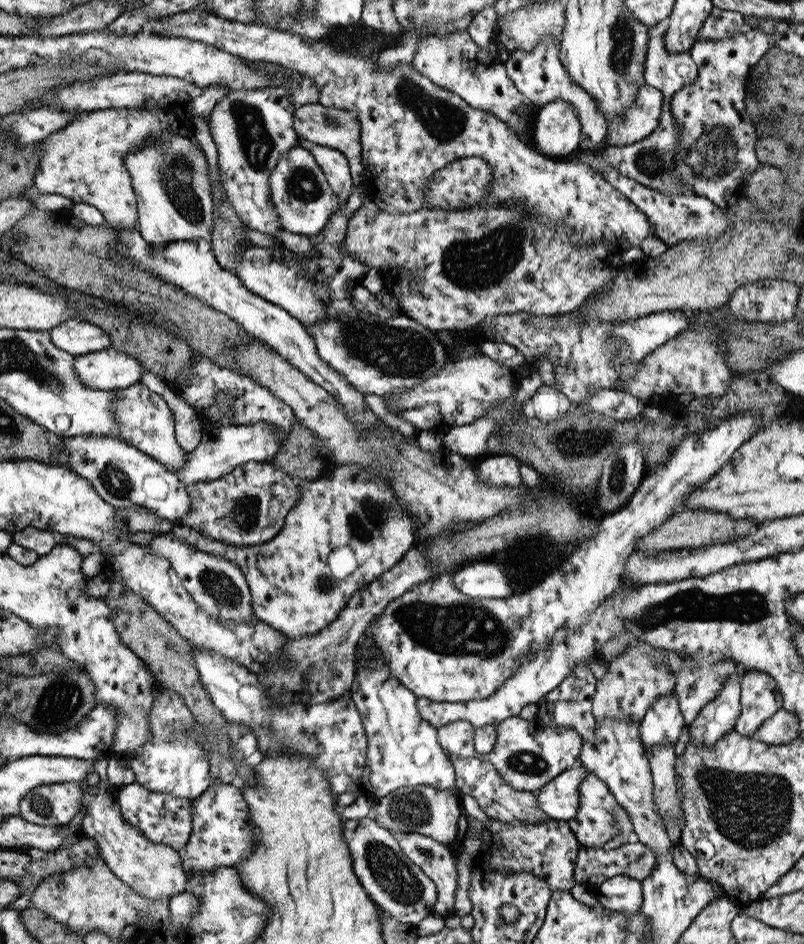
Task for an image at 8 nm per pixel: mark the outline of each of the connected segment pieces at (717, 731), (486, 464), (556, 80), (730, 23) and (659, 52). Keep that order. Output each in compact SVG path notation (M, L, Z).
M733 674L722 690L688 724L690 742L701 742L712 748L734 727L741 713L741 678Z
M498 454L476 464L477 477L490 486L521 486L519 460L511 455Z
M546 37L536 44L532 50L516 50L511 53L504 62L508 76L529 103L543 105L557 98L570 103L576 109L581 124L580 150L592 151L596 154L606 147L603 141L609 125L606 117L604 113L599 111L596 99L565 72L564 65L559 59L559 46L552 41L545 40L547 40Z
M716 7L711 11L708 20L704 20L702 30L697 33L698 39L722 40L743 33L747 29L745 17L742 14L729 10L720 10Z
M668 18L648 27L649 43L643 72L645 83L662 92L665 104L673 99L675 92L694 82L698 72L689 52L674 54L666 48L667 27Z

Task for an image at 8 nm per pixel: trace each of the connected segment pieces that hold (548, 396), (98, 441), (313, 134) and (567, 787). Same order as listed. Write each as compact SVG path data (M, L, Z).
M541 386L529 404L531 414L539 420L554 422L574 407L568 397L553 387Z
M84 435L82 437L63 438L68 449L69 464L74 472L81 474L93 486L93 490L116 509L144 508L158 518L165 518L179 524L189 512L190 496L187 486L178 478L175 471L167 469L161 462L149 454L134 448L120 438L104 435Z
M308 103L299 106L293 113L293 127L296 136L308 139L313 143L318 143L320 146L327 146L343 152L351 168L352 192L364 188L365 170L361 156L361 124L351 111L322 106L320 103Z
M584 766L569 768L537 792L538 806L550 819L572 821L579 810L579 788L589 770Z

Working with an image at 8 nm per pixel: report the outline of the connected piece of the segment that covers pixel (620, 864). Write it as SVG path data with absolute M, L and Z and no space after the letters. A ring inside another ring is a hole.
M640 842L603 849L583 848L578 852L574 881L590 889L600 886L602 882L606 882L606 880L610 880L614 876L625 875L642 882L654 872L654 868L656 868L656 855L650 851L650 848Z

